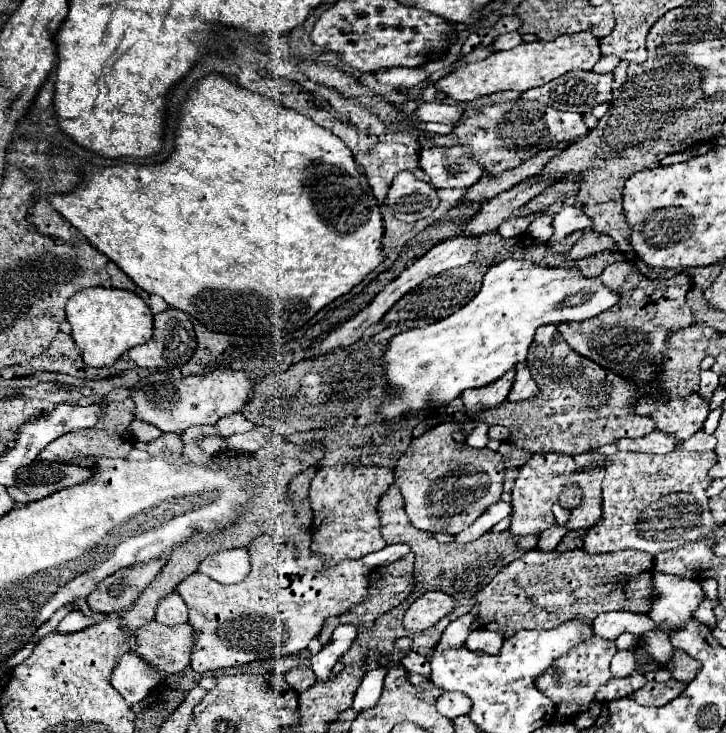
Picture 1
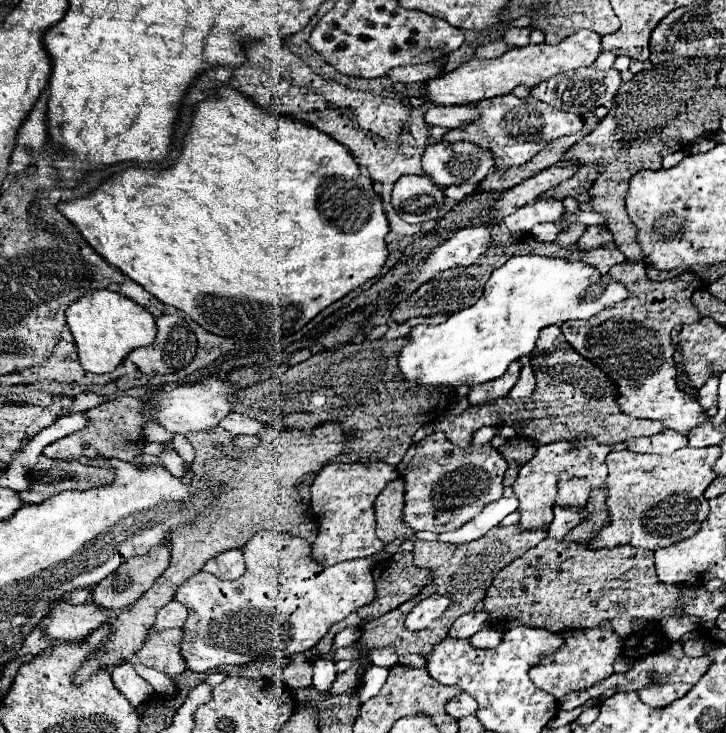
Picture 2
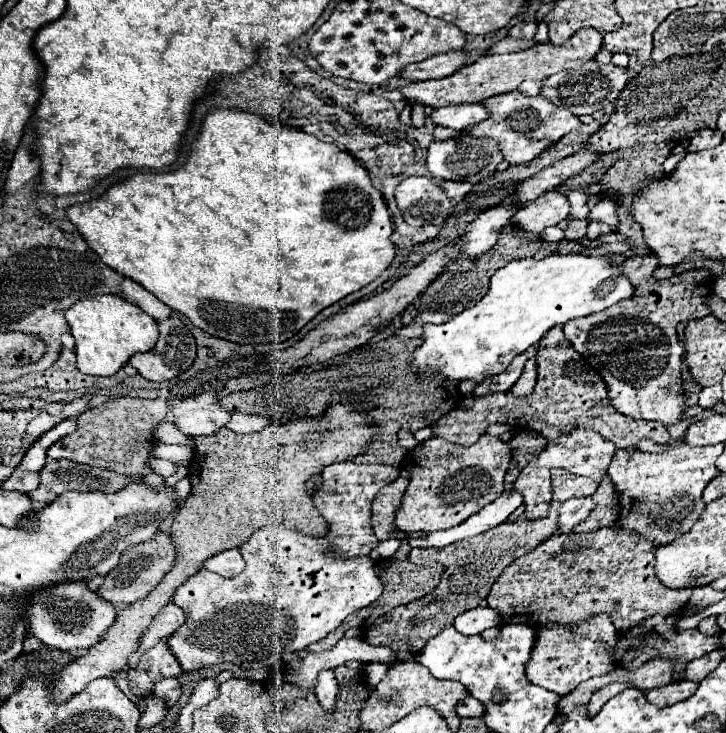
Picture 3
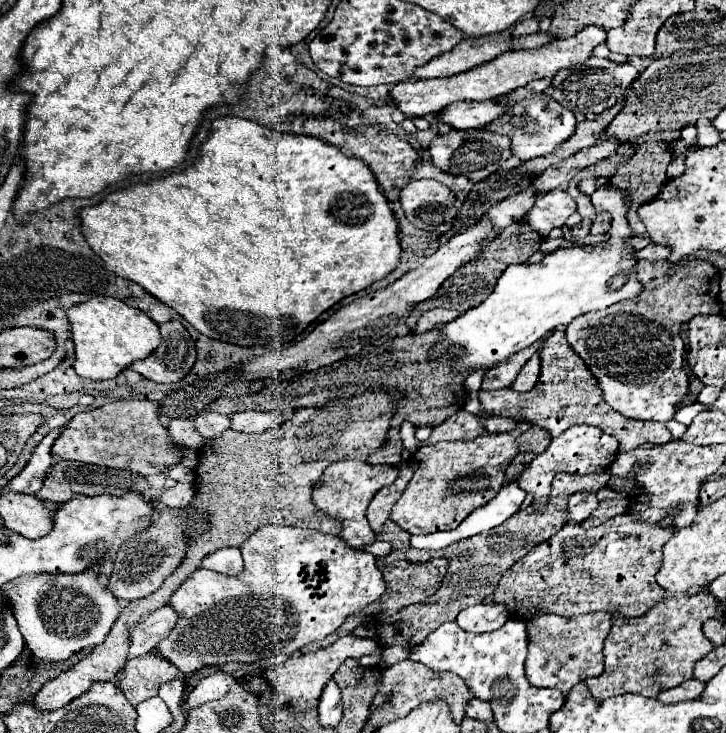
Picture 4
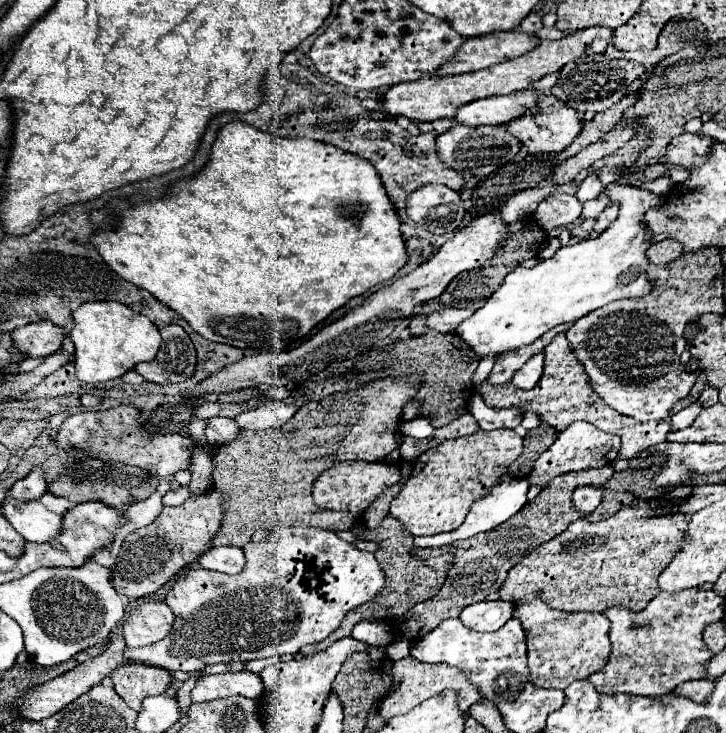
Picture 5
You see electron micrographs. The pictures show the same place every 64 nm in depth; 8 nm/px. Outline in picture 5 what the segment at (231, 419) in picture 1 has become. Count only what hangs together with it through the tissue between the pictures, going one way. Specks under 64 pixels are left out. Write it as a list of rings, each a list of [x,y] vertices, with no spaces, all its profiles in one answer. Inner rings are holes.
[[[272,402],[266,406],[260,406],[256,410],[242,412],[234,418],[234,422],[240,426],[240,430],[268,430],[268,428],[280,428],[284,422],[294,416],[296,406],[288,402]]]

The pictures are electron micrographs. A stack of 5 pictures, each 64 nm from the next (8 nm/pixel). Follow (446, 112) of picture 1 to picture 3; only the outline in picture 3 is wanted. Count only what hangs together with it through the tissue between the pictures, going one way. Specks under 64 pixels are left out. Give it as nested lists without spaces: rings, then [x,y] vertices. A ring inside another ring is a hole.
[[[460,104],[460,106],[446,106],[432,110],[430,118],[436,126],[446,126],[456,132],[474,126],[488,118],[488,110],[482,104]]]

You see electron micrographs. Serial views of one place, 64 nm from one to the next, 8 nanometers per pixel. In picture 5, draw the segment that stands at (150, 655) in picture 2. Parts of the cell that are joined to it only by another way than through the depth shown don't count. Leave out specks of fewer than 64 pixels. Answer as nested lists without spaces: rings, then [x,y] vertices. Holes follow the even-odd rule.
[[[128,660],[112,674],[114,690],[134,710],[140,710],[144,698],[162,694],[170,682],[172,674],[168,670],[152,664],[136,664],[134,660]]]

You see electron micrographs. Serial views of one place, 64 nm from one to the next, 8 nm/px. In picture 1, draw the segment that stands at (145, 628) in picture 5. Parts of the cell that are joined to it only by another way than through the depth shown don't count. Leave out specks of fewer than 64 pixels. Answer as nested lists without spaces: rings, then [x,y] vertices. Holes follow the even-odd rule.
[[[174,590],[170,592],[168,596],[164,596],[160,602],[158,602],[158,608],[156,608],[156,620],[162,622],[162,624],[182,624],[188,620],[188,608],[182,600],[182,596]]]

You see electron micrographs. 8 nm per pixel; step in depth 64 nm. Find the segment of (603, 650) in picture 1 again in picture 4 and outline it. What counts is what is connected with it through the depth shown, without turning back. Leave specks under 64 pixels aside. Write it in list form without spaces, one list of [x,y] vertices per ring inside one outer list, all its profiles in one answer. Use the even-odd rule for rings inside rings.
[[[608,612],[586,614],[578,618],[560,618],[552,614],[538,614],[526,622],[528,626],[528,658],[526,676],[534,686],[550,686],[568,694],[578,682],[604,672],[604,640],[612,628],[612,616]]]

